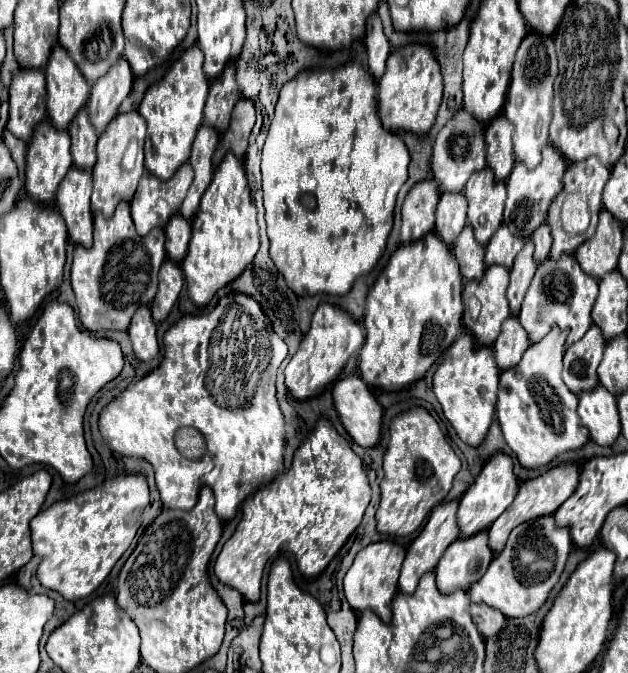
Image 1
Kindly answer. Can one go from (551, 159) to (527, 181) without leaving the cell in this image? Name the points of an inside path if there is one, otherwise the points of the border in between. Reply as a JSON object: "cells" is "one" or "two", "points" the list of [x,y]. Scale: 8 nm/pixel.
{"cells":"one","points":[[541,173]]}

